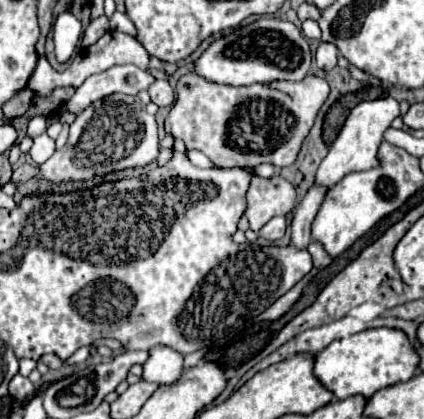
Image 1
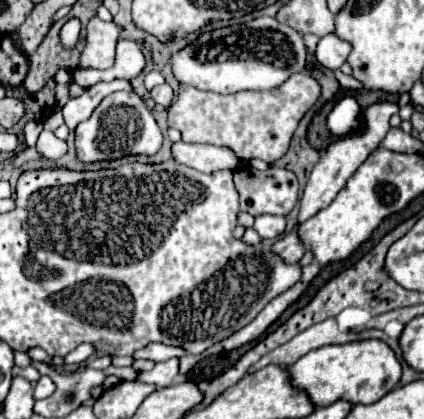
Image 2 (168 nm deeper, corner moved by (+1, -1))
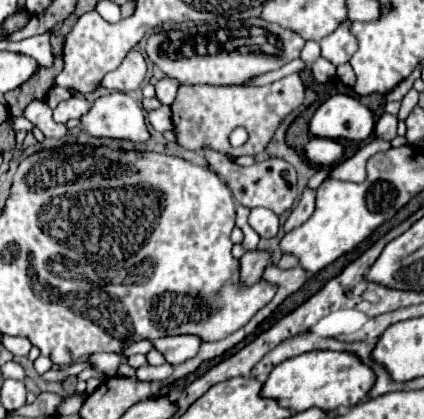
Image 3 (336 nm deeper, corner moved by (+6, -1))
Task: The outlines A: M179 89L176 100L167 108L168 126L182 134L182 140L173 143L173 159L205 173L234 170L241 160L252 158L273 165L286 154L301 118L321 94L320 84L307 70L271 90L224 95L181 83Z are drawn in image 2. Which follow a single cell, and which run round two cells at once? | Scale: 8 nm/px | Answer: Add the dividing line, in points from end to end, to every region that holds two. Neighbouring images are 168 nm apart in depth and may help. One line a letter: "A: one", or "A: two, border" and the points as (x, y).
A: two, border (180, 141), (225, 145), (241, 159)

